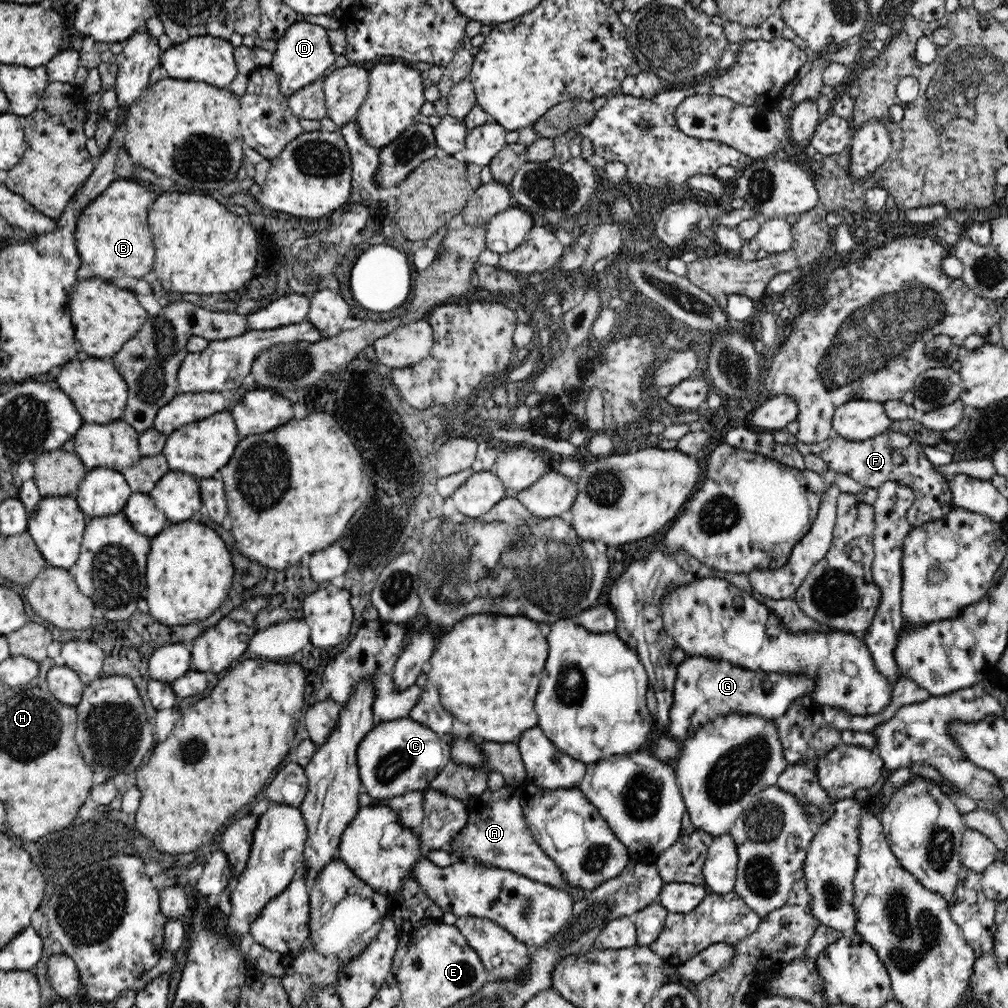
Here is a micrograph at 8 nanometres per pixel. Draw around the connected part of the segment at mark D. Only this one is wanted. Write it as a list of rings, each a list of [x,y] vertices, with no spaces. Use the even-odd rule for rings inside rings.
[[[302,20],[292,24],[277,40],[277,47],[273,52],[270,66],[277,74],[280,91],[288,98],[315,80],[322,80],[324,72],[336,62],[336,56],[337,54],[332,51],[330,41],[328,41],[327,28]]]

